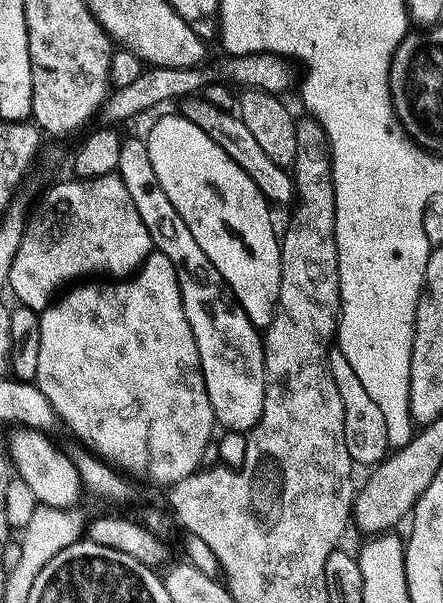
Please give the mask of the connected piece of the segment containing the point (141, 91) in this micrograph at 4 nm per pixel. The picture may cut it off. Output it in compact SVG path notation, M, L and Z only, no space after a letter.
M255 54L254 56L230 56L222 55L222 60L217 64L217 72L210 66L202 66L191 69L165 69L156 68L142 71L139 82L131 82L131 86L117 88L105 101L99 117L100 123L105 126L120 126L124 120L131 120L135 116L141 116L148 108L157 108L168 100L180 102L186 98L196 97L204 93L207 86L218 83L219 77L231 86L245 84L246 89L259 92L270 92L272 96L280 97L293 84L293 72L288 63L280 56L267 56Z

